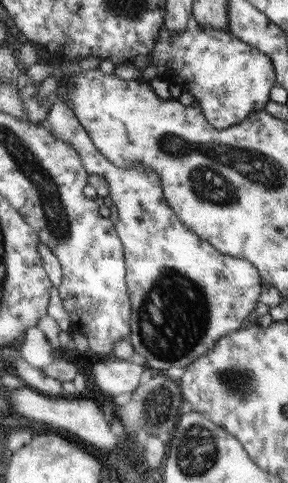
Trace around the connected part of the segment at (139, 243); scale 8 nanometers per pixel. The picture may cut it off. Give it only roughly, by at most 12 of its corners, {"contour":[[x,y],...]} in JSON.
{"contour":[[56,95],[41,125],[108,181],[133,349],[188,367],[240,329],[264,282],[118,168]]}

